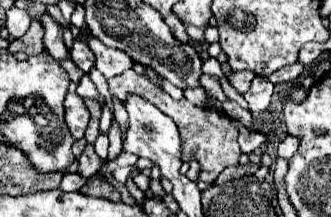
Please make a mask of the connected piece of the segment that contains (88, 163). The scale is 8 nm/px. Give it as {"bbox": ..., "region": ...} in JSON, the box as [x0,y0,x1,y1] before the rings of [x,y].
{"bbox":[78,144,104,178],"region":[[[88,144],[88,146],[84,148],[84,152],[82,152],[82,156],[78,158],[78,162],[80,162],[78,174],[86,176],[86,178],[90,178],[92,174],[96,174],[96,172],[100,170],[100,166],[104,164],[104,160],[102,160],[102,158],[96,154],[94,144]]]}

